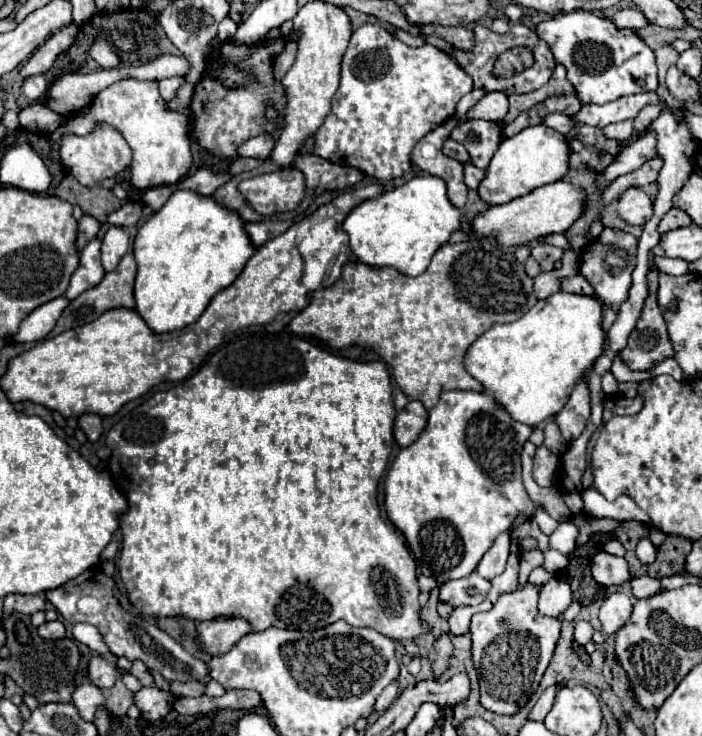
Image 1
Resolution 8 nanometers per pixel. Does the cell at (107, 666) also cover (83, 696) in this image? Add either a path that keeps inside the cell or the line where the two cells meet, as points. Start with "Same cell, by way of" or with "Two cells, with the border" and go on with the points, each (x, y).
Two cells, with the border (87, 668), (88, 677), (91, 679), (91, 682), (93, 682), (95, 686), (104, 689)

